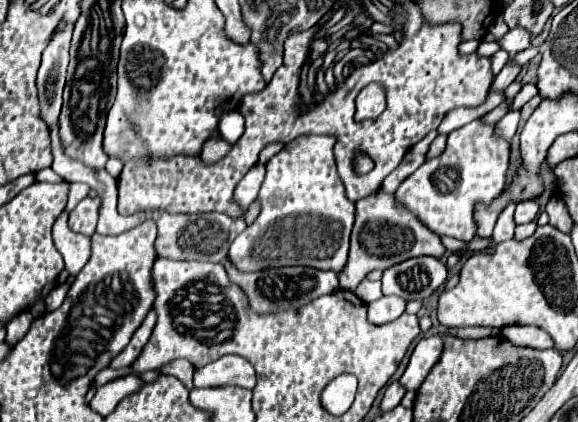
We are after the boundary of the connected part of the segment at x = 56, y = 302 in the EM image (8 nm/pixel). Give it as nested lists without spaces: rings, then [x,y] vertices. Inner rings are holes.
[[[56,286],[48,296],[46,296],[46,310],[56,310],[56,308],[60,308],[60,304],[64,302],[64,296],[66,296],[66,292],[68,292],[68,288],[70,286]]]

